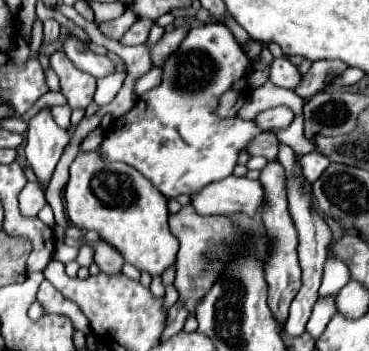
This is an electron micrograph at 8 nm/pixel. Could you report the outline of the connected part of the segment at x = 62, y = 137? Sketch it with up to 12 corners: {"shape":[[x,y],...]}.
{"shape":[[49,109],[29,121],[25,155],[47,189],[69,133]]}

